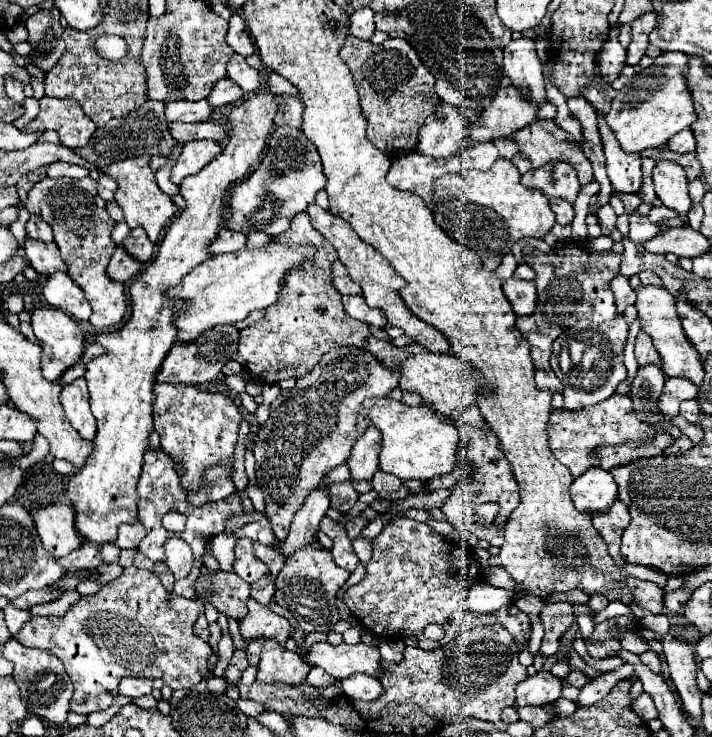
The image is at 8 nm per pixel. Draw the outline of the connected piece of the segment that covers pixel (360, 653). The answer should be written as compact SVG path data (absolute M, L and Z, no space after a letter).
M319 642L307 650L307 656L303 656L303 660L309 666L323 668L327 674L335 676L337 680L343 680L345 676L351 676L355 672L365 672L375 678L383 674L379 668L381 662L379 648L367 646L363 642L355 646L349 644L331 646L329 642Z

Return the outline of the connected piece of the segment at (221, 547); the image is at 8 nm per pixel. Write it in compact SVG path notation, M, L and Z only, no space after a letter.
M233 532L213 536L213 540L211 540L211 554L217 558L219 568L231 570L233 560L235 560L235 554L233 554L235 542L237 542L237 536Z

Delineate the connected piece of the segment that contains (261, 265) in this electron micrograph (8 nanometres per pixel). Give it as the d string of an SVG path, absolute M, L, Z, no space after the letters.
M267 244L257 250L239 250L231 254L221 254L205 260L193 268L177 288L167 292L169 300L183 300L185 310L175 316L177 342L195 342L203 332L219 324L235 324L245 320L253 310L265 310L277 302L281 284L289 268L301 266L305 260L313 258L313 248L309 246L287 246L287 244Z

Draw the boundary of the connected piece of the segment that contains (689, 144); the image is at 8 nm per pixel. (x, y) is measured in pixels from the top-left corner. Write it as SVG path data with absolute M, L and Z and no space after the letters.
M689 128L677 132L677 136L673 136L673 140L667 142L667 148L673 150L673 152L679 152L679 154L687 154L687 152L693 152L695 150L695 136Z

